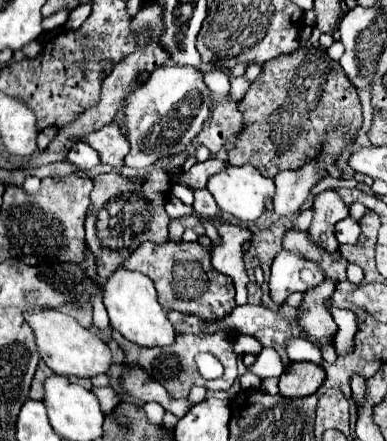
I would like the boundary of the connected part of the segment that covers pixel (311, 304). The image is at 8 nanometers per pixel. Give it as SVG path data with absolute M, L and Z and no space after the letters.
M324 281L320 287L306 291L302 309L298 311L298 323L304 325L312 335L316 335L316 339L322 343L322 357L328 363L336 361L338 357L330 341L332 335L338 331L338 327L326 307L326 299L334 293L334 287L336 287L334 283Z

